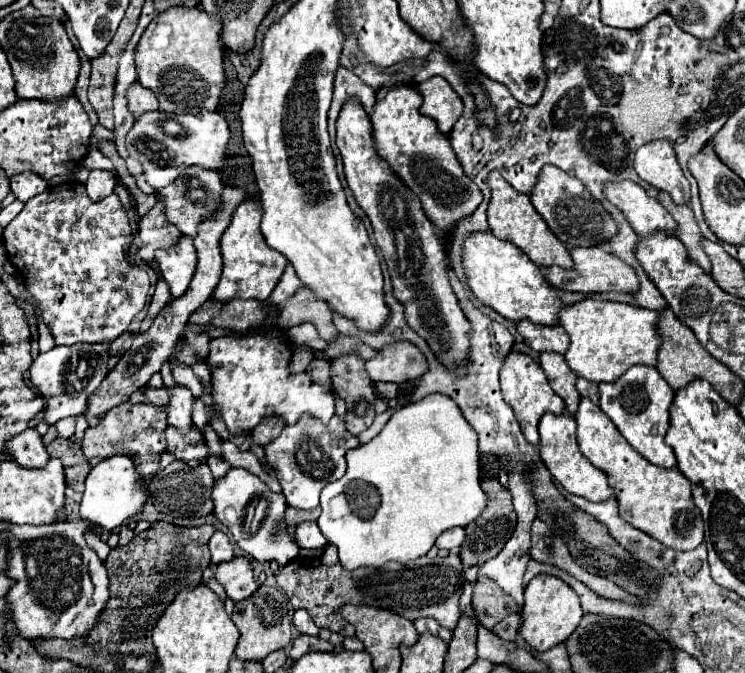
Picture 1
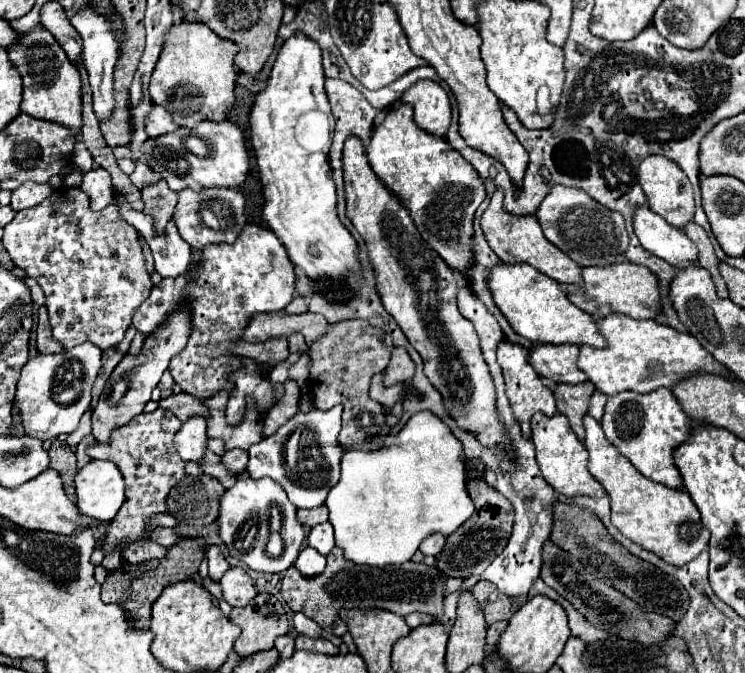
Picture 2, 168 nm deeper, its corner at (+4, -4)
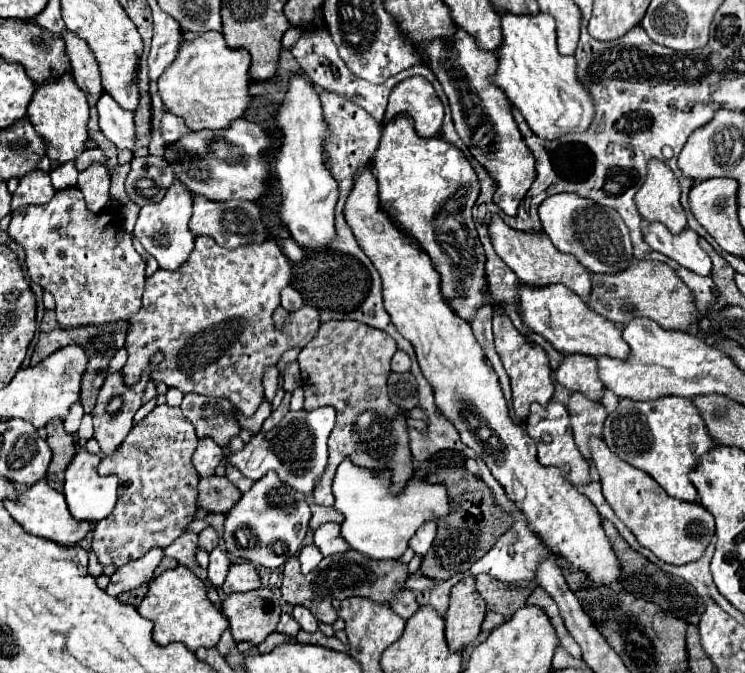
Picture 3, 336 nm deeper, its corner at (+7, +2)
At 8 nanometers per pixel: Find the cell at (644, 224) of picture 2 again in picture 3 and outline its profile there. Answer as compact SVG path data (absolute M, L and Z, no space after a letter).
M648 223L644 239L666 257L674 259L678 265L698 273L698 275L710 275L712 261L708 253L698 243L698 233L692 229L684 229L680 235L672 235L664 225Z

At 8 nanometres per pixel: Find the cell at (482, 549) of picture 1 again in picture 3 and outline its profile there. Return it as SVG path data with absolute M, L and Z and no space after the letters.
M464 467L436 469L434 473L428 473L426 481L440 483L448 489L450 513L438 521L434 545L422 557L420 571L424 577L444 581L456 573L468 571L480 557L484 557L484 553L490 551L490 545L494 545L494 541L510 529L510 517L506 517L506 513L498 513L498 507L490 497L490 489L486 489L486 485L482 485L482 481L478 481L478 477Z

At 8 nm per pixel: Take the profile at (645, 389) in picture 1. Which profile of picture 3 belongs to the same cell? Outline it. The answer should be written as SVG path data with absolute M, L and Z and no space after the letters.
M664 397L658 401L630 401L622 399L616 411L612 411L604 425L604 443L626 463L648 473L670 497L696 503L696 487L690 481L690 473L698 465L700 457L714 449L700 411L690 399Z

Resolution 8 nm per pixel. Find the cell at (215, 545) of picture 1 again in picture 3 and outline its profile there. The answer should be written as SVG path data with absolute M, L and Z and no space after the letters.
M216 547L216 549L210 553L210 565L208 565L208 579L210 579L210 583L212 583L216 589L222 587L222 583L224 583L224 579L226 579L226 575L228 575L228 567L230 567L228 557Z

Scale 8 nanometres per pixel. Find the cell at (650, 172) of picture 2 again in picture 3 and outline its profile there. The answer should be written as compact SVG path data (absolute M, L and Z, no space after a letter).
M650 161L648 165L648 179L646 183L640 187L640 191L636 193L634 197L634 203L636 203L636 209L640 213L640 217L644 221L658 221L662 225L668 227L670 233L680 233L686 229L686 213L680 205L680 185L678 185L678 179L674 177L674 173L662 165L662 161Z

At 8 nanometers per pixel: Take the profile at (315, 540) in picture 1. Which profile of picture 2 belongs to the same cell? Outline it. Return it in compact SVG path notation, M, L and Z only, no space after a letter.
M319 523L319 525L311 527L311 531L307 535L307 545L317 549L321 555L327 555L335 547L333 527L329 523Z

